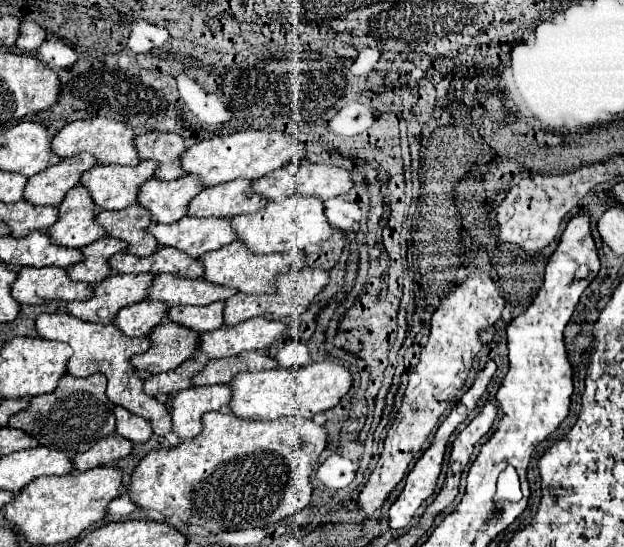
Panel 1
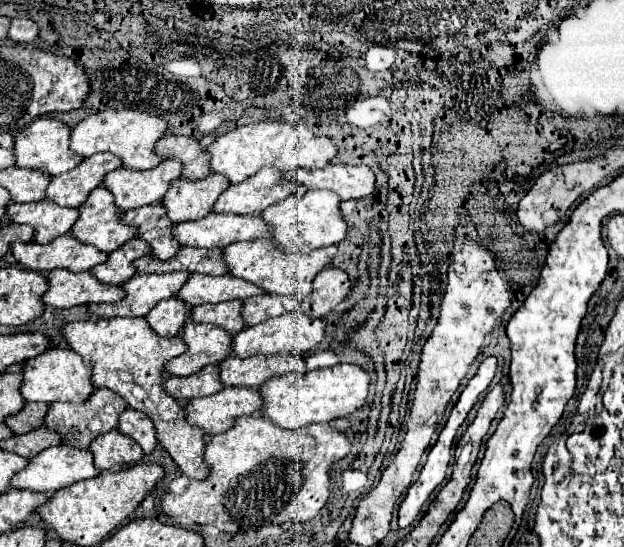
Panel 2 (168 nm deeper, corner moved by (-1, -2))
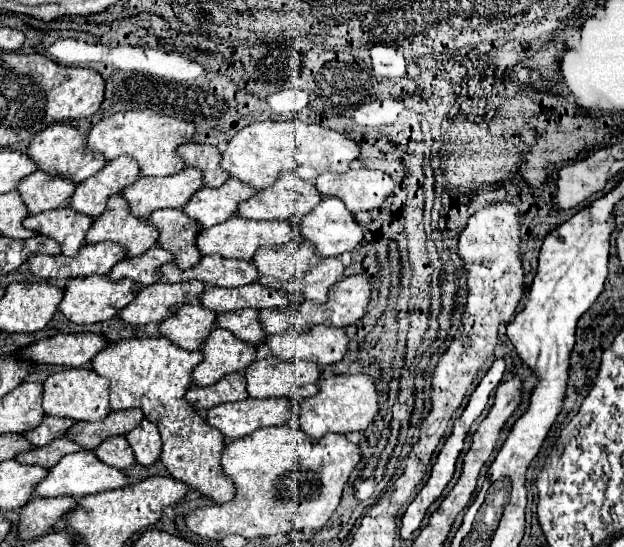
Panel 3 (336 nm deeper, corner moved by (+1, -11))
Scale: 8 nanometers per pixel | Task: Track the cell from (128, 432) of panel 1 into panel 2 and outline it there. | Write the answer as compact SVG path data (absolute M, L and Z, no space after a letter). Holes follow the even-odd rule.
M126 409L120 415L120 423L118 423L118 431L122 431L124 435L132 437L142 449L144 453L152 453L156 447L156 429L152 419L142 413L142 411L134 411L134 409Z

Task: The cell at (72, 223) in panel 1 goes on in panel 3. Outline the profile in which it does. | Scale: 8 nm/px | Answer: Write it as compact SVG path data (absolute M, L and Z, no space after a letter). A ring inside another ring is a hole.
M120 194L108 198L104 214L94 218L90 230L86 232L86 244L114 242L126 250L128 258L140 256L156 244L158 230L148 226L144 218L130 214L128 202Z

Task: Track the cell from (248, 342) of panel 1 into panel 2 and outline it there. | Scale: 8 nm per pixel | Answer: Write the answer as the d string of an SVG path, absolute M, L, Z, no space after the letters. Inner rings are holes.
M284 313L280 317L268 319L264 323L252 325L242 329L234 335L234 355L238 357L252 357L252 355L276 355L276 353L308 353L314 351L318 343L322 343L326 333L326 321L314 319L304 313Z

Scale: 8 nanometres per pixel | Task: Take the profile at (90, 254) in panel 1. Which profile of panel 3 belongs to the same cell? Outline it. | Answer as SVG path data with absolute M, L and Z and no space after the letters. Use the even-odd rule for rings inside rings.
M154 246L148 252L144 252L144 256L120 260L108 272L108 278L114 280L114 282L130 278L130 280L136 280L142 286L148 286L148 284L154 284L154 282L160 280L160 274L156 270L166 262L172 262L172 254Z

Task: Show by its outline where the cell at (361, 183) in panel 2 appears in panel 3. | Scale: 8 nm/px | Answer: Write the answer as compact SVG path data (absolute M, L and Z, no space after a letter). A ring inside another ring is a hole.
M348 170L344 174L326 172L316 178L316 190L322 196L340 198L350 212L368 212L378 208L392 192L394 182L380 170Z

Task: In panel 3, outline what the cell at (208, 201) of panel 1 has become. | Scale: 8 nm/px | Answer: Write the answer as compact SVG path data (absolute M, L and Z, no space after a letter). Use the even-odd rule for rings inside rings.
M280 172L280 176L276 178L276 182L272 186L260 190L256 196L250 196L248 200L240 202L236 208L236 214L240 214L242 218L252 218L252 220L288 220L290 216L308 214L320 200L322 200L322 196L318 194L318 190L314 188L312 182L302 180L294 172Z

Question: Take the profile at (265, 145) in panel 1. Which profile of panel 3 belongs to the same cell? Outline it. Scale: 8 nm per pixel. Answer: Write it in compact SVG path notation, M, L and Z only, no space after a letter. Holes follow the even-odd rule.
M300 120L288 122L258 122L242 128L222 152L222 168L236 180L262 190L268 188L282 170L292 170L304 180L316 180L322 172L346 172L350 162L360 154L360 148L348 136Z

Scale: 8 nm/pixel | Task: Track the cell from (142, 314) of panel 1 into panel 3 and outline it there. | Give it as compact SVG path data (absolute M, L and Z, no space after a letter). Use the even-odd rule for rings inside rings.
M184 304L176 316L158 324L158 334L184 350L200 350L204 338L212 330L216 312L200 304Z

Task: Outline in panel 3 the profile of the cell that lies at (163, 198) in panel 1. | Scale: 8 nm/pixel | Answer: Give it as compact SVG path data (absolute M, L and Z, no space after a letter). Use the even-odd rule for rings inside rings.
M228 178L220 188L200 188L200 192L196 192L196 196L184 204L182 212L196 220L198 226L210 228L228 220L234 214L238 202L248 200L254 194L256 188L250 188L236 178Z

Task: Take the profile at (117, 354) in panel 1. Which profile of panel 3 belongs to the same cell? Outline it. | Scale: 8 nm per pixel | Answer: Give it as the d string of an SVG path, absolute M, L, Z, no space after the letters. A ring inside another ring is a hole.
M126 338L110 340L90 364L94 372L110 380L112 410L140 408L144 416L158 426L164 444L160 460L172 478L188 484L214 502L228 502L234 496L234 484L222 474L220 466L224 436L210 428L206 420L198 416L186 400L182 400L190 388L192 368L200 360L202 352L182 350L162 338Z

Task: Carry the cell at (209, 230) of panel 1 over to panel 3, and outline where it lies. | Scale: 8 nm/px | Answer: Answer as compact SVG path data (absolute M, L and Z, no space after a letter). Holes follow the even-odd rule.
M232 216L222 224L216 224L208 230L200 230L196 236L196 248L202 254L220 254L224 258L238 258L238 260L250 260L258 246L278 246L286 244L292 238L298 238L298 222L260 222L260 220L248 220L240 216Z

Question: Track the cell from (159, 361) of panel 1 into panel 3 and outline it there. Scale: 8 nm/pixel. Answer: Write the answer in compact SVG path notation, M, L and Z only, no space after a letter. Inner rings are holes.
M214 328L202 344L204 360L192 370L192 382L196 386L210 386L230 372L244 370L256 360L252 344L238 340L224 328Z

